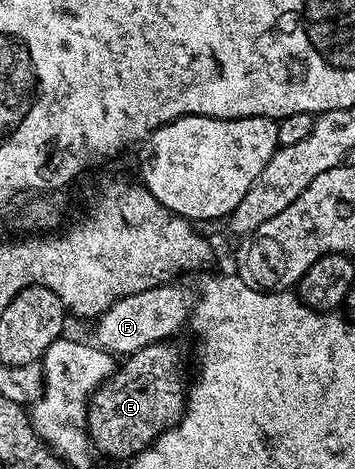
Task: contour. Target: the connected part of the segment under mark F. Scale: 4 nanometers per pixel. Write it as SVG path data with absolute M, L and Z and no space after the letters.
M166 282L155 288L148 288L125 296L96 317L97 337L95 343L104 352L113 353L114 357L124 358L134 352L143 350L149 344L160 344L168 341L181 326L189 319L191 311L190 297L181 296L172 283Z

